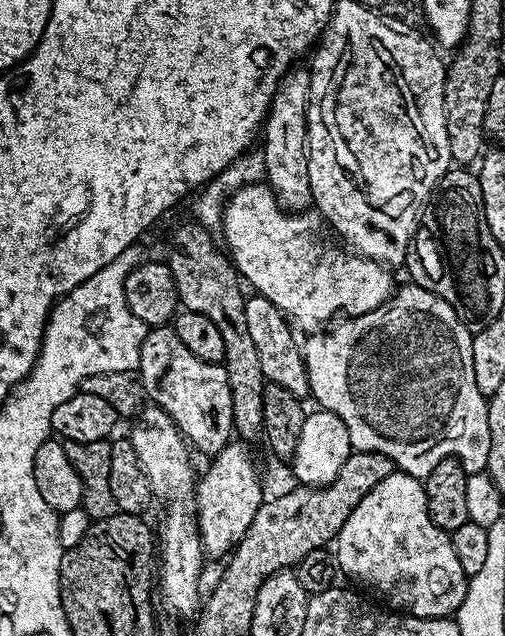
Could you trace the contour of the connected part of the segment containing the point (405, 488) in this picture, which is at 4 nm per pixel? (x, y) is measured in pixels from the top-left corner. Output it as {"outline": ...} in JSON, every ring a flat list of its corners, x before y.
{"outline":[[393,470,386,478,382,478,382,482,378,482,378,486,374,486,374,490,370,490,366,494,366,498,362,498,362,502,358,502,358,506,354,506,350,518,346,518,342,530,336,535,334,541,334,559,337,569,341,573,344,571,353,580,353,582,351,581,353,585,361,584,361,586,356,586,359,586,361,589,369,588,377,596,377,598,375,597,377,601,385,600,385,602,380,602,383,602,389,609,395,610,397,613,406,616,417,616,423,620,443,620,451,617,460,608,460,604,463,602,466,590,468,589,469,577,465,576,462,564,458,562,458,556,454,554,451,535,443,532,438,526,434,526,434,522,430,518,423,483,419,479,408,476,399,470]]}

